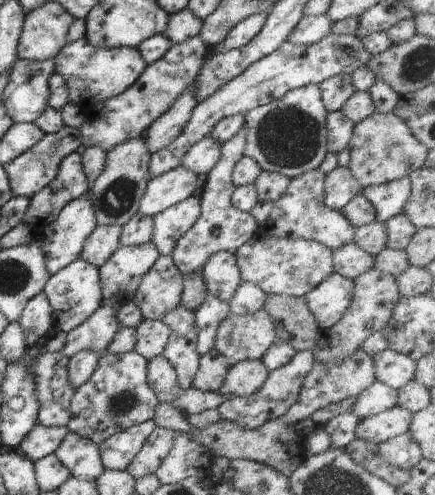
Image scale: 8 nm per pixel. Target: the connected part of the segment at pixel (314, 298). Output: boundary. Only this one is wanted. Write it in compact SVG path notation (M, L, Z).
M332 273L303 296L321 331L332 328L347 314L352 302L353 288L352 280Z

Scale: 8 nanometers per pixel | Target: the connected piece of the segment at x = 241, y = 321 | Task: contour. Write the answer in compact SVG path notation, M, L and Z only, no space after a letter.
M262 309L242 316L230 314L224 322L220 322L216 330L215 349L230 359L232 363L261 360L268 348L278 340L272 318L266 310Z

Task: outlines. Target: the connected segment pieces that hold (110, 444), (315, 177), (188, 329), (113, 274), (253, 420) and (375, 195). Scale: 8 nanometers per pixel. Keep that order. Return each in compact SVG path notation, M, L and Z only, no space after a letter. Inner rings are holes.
M152 419L117 432L104 440L98 445L102 464L108 470L127 470L134 455L142 448L148 435L156 427Z
M318 168L291 179L288 190L278 198L278 202L274 203L268 220L260 226L259 234L276 238L315 240L333 251L353 243L355 226L339 210L332 210L324 204L324 178L326 174Z
M180 305L170 310L161 320L170 328L170 338L161 355L173 366L178 384L184 390L190 390L193 387L201 357L196 352L198 328L196 328L194 316L195 312L188 312Z
M150 241L134 247L120 247L100 269L102 296L119 303L134 298L142 276L154 266L160 252Z
M312 351L297 352L292 357L292 360L288 361L288 364L276 370L269 371L266 382L262 384L260 390L257 390L250 396L232 398L232 400L224 401L217 408L221 419L228 420L228 422L232 422L236 426L242 426L246 430L258 430L266 422L284 416L288 408L298 400L300 389L304 384L306 376L308 376L308 372L312 370L314 360Z
M409 177L401 178L378 186L368 186L361 193L374 205L376 221L385 223L403 212L411 193Z

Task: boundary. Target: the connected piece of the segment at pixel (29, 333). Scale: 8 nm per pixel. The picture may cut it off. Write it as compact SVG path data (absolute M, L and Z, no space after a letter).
M44 292L31 298L22 311L18 322L26 334L27 346L34 346L36 342L44 340L53 334L52 308Z

